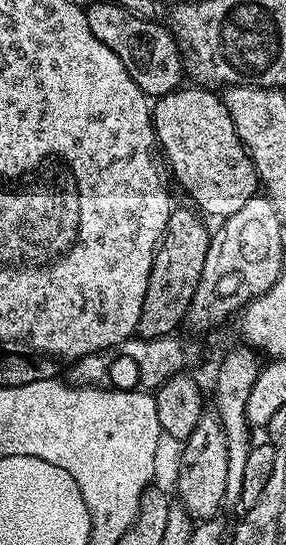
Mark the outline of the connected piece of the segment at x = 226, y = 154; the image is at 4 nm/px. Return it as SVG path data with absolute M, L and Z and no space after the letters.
M181 86L175 92L167 92L163 98L157 99L151 105L154 140L159 151L160 148L164 151L164 156L168 159L169 166L172 167L173 178L184 187L184 192L190 199L196 200L195 207L205 217L227 218L230 214L238 214L238 210L242 210L242 206L246 206L246 202L250 202L250 198L257 195L256 167L252 164L247 150L244 149L243 142L238 138L238 132L234 130L234 124L223 99L217 93L215 96L212 93L215 91L207 87L188 87Z

